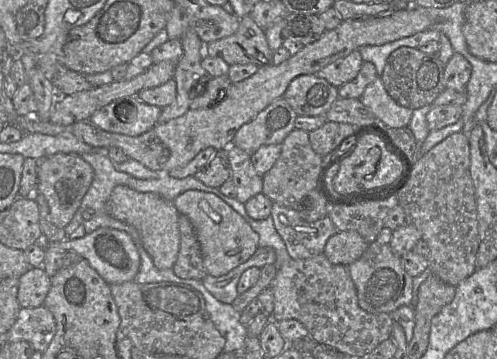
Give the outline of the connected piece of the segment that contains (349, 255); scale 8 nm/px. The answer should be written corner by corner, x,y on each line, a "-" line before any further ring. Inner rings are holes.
337,231
328,239
323,254
333,264
348,266
365,253
368,245
356,231

